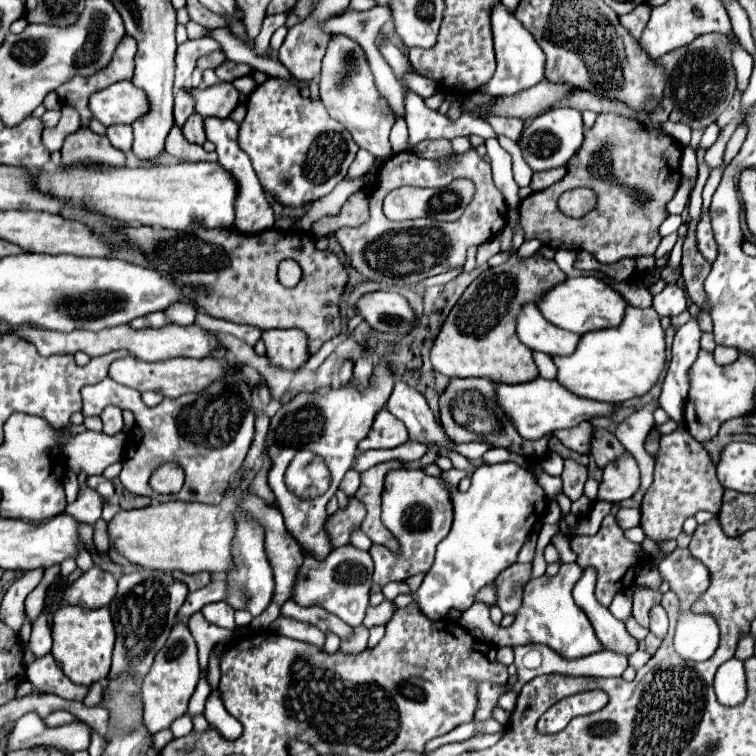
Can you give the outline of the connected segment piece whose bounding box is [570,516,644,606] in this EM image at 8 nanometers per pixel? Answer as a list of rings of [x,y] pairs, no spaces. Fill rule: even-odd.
[[[606,516],[600,530],[594,536],[574,536],[570,540],[570,548],[578,554],[578,566],[594,566],[598,572],[598,582],[596,582],[596,598],[600,604],[610,606],[614,594],[622,592],[634,582],[634,568],[644,560],[644,552],[640,544],[634,544],[626,540],[624,530],[616,524],[612,516]]]

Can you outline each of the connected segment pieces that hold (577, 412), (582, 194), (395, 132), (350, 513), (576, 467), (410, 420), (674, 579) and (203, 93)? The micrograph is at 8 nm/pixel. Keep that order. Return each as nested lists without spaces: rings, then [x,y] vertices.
[[[536,378],[526,384],[498,384],[496,392],[498,392],[498,402],[504,408],[504,412],[510,416],[520,436],[528,440],[538,440],[560,428],[574,428],[584,420],[612,416],[616,410],[616,404],[572,396],[566,388],[560,388],[556,380],[544,380],[544,378]]]
[[[576,188],[568,190],[560,196],[558,208],[566,216],[581,218],[586,215],[596,205],[596,196],[588,188]]]
[[[398,118],[396,124],[392,126],[392,132],[390,132],[392,150],[394,152],[402,152],[406,148],[406,142],[408,142],[408,128],[406,128],[404,118]]]
[[[354,496],[348,498],[348,506],[344,510],[338,510],[332,516],[328,516],[324,532],[328,534],[332,550],[350,544],[350,536],[362,526],[364,516],[366,516],[366,506]]]
[[[566,460],[564,462],[564,472],[562,472],[560,478],[564,482],[564,494],[574,502],[584,492],[584,482],[588,478],[588,470],[586,470],[586,466],[582,466],[578,462]]]
[[[396,382],[394,384],[394,392],[390,394],[390,400],[386,402],[386,408],[404,422],[404,426],[408,428],[408,434],[410,434],[410,440],[416,440],[420,444],[424,444],[428,450],[440,454],[440,450],[450,450],[450,452],[458,452],[462,454],[464,458],[468,460],[476,460],[476,458],[482,458],[482,454],[488,450],[488,444],[486,442],[470,442],[470,444],[456,444],[454,440],[450,440],[442,428],[442,424],[434,418],[426,398],[412,386],[408,386],[406,382]]]
[[[674,550],[658,564],[658,568],[686,606],[690,606],[708,588],[708,568],[700,560],[692,558],[688,550]]]
[[[218,82],[210,88],[190,88],[196,100],[196,112],[200,116],[228,118],[238,104],[238,90],[230,82]]]

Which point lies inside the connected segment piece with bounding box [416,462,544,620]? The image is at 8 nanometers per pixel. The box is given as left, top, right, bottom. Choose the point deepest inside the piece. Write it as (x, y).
(490, 525)

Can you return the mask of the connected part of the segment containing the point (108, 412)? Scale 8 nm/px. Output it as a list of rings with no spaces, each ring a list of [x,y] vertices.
[[[108,406],[108,408],[104,408],[104,412],[102,412],[100,418],[102,418],[102,422],[104,422],[104,432],[106,432],[108,436],[116,436],[116,434],[122,432],[124,422],[122,422],[122,410],[120,410],[120,408]]]

